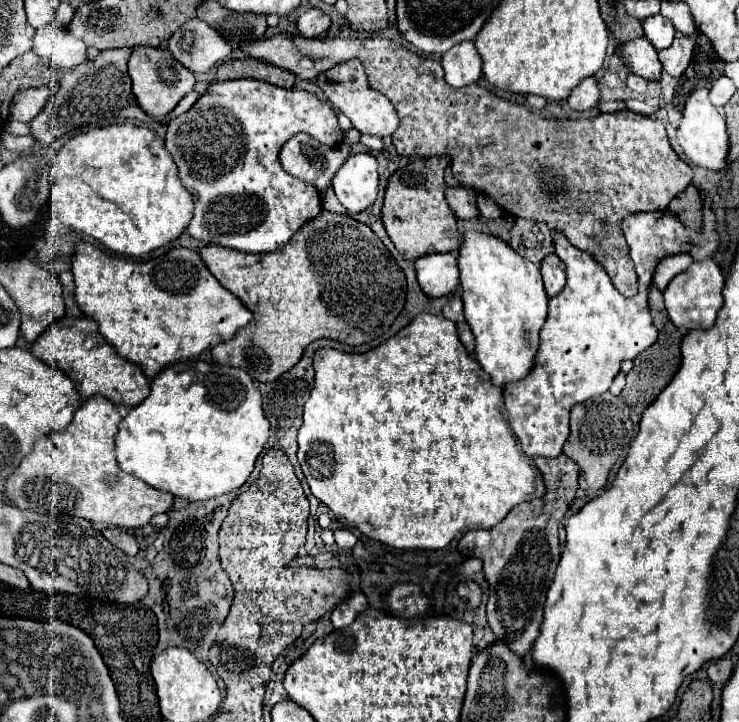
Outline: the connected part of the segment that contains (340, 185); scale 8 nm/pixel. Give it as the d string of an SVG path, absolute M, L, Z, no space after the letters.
M367 152L349 154L333 176L333 190L339 202L357 214L367 210L377 198L377 160Z

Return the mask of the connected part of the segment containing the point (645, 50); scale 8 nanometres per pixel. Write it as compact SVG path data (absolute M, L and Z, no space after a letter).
M637 38L631 42L621 44L615 54L623 60L625 68L631 74L637 74L645 80L659 80L661 76L661 64L657 58L657 50L647 38Z

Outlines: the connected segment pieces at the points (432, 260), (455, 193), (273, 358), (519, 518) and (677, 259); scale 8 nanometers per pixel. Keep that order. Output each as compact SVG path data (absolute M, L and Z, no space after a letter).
M429 254L415 260L421 290L431 298L441 298L459 290L455 254Z
M445 184L445 198L451 210L455 212L455 216L463 220L475 220L479 216L479 210L475 206L475 192L471 188L465 188L465 186L451 188Z
M321 210L315 220L309 220L295 232L285 248L277 248L275 252L247 254L215 244L207 244L197 252L221 286L231 288L239 300L247 300L247 308L253 312L251 324L239 328L227 342L217 344L211 350L211 356L219 364L243 368L257 382L273 382L283 372L293 368L301 360L307 344L317 338L333 338L357 346L381 336L405 304L407 284L403 270L395 264L395 258L371 232L371 228L347 214Z
M565 454L557 458L533 460L545 482L545 496L527 504L519 504L495 528L467 532L457 546L463 558L479 558L483 562L483 572L489 582L489 626L495 632L497 640L509 644L509 648L519 656L527 656L535 638L539 636L547 588L553 580L553 572L561 556L557 528L579 488L579 466Z
M673 254L673 256L667 256L659 262L657 270L655 270L655 284L659 290L665 290L665 286L669 284L669 280L673 276L677 276L679 272L685 270L685 266L691 266L693 264L693 256L691 254Z

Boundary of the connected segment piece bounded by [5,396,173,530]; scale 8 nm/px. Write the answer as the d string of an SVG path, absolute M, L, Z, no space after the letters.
M95 396L85 400L65 432L53 432L35 442L35 448L7 478L5 496L21 510L69 514L127 530L149 524L159 512L169 512L173 506L171 492L151 488L119 468L115 458L115 432L119 422L121 414L107 398Z

